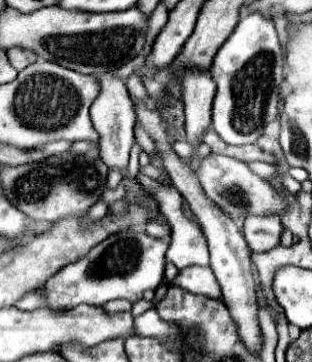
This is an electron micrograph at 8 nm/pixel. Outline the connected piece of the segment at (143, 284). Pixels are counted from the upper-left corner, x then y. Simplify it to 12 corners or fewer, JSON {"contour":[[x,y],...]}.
{"contour":[[123,230],[45,284],[51,310],[137,302],[169,242]]}

